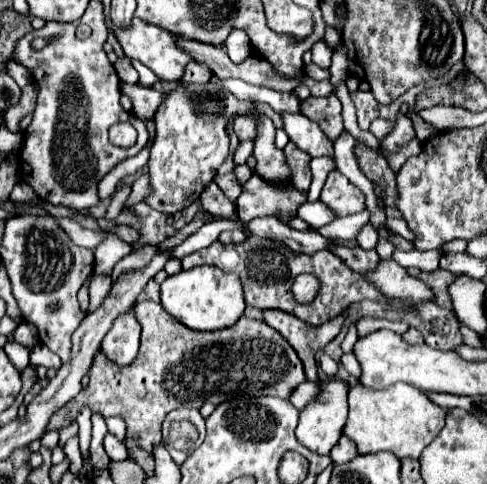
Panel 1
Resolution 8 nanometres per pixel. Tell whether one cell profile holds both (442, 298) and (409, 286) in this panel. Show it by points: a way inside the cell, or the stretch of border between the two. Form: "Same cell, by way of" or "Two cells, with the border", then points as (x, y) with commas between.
Two cells, with the border (408, 270), (412, 276), (420, 277), (434, 291), (435, 303)

